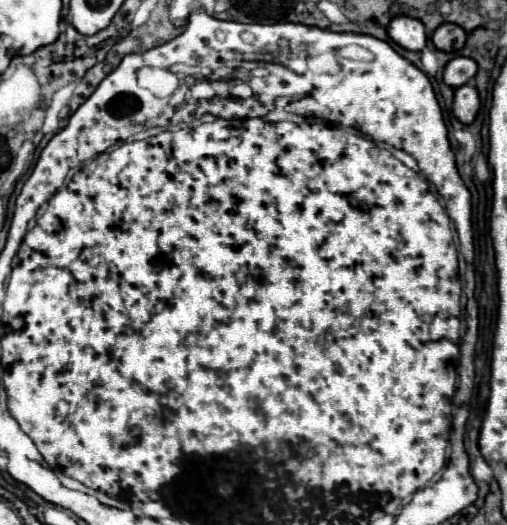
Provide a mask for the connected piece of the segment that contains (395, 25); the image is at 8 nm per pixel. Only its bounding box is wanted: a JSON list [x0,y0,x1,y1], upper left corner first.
[389,17,427,51]

